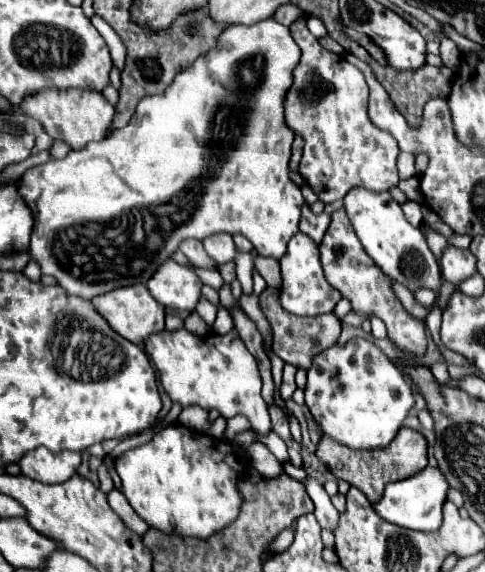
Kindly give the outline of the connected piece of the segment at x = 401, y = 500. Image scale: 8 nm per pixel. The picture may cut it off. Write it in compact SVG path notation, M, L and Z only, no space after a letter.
M426 467L422 469L422 473L396 481L396 483L388 483L384 489L384 497L374 503L374 511L404 529L416 529L416 531L434 531L442 525L442 505L446 501L446 491L448 491L448 483L442 475L442 471L438 467Z

